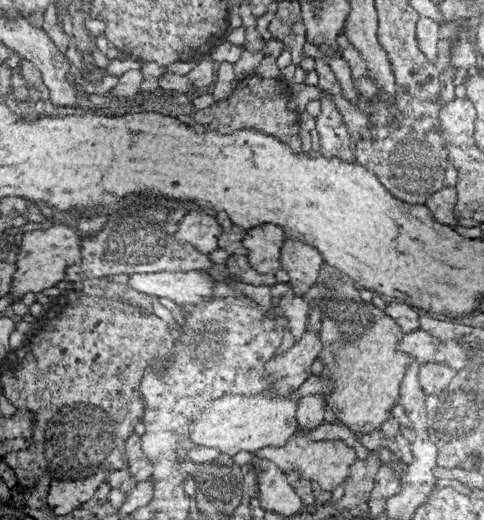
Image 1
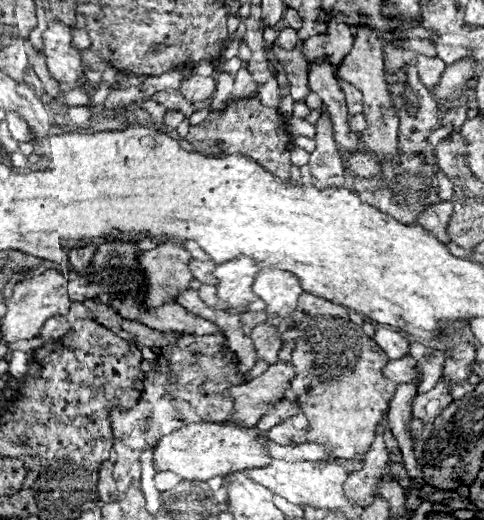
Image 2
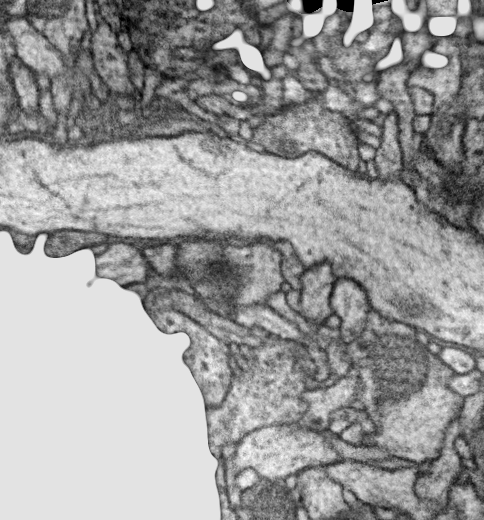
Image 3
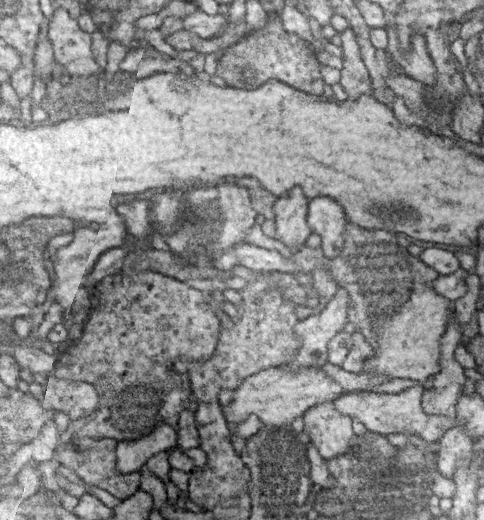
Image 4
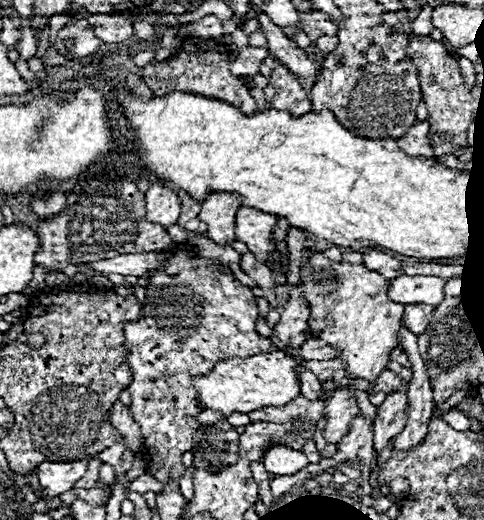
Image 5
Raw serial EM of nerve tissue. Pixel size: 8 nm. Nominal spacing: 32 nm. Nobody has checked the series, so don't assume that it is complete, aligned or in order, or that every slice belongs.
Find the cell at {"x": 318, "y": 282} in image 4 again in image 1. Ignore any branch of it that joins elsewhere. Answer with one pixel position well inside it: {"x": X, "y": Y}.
{"x": 292, "y": 306}

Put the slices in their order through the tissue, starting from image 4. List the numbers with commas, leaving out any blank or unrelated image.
4, 3, 2, 1, 5

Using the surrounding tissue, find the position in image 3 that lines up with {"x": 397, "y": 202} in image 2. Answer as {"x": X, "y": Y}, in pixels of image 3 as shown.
{"x": 451, "y": 202}

